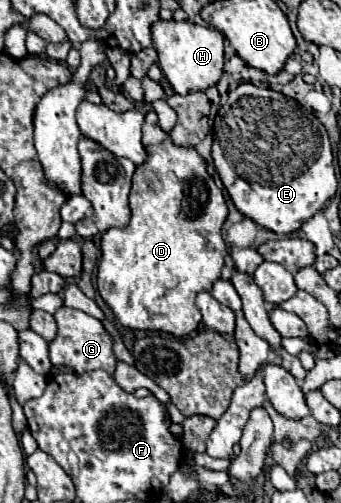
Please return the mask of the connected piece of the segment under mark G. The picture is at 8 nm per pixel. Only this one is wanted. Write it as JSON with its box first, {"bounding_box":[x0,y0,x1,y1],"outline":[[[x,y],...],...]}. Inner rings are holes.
{"bounding_box":[50,306,116,374],"outline":[[[62,306],[54,312],[54,318],[58,322],[58,336],[54,342],[50,342],[50,362],[56,366],[68,366],[76,374],[84,374],[90,370],[106,370],[114,372],[116,368],[116,356],[112,352],[112,338],[104,330],[102,322],[94,316],[74,310],[68,306]]]}

